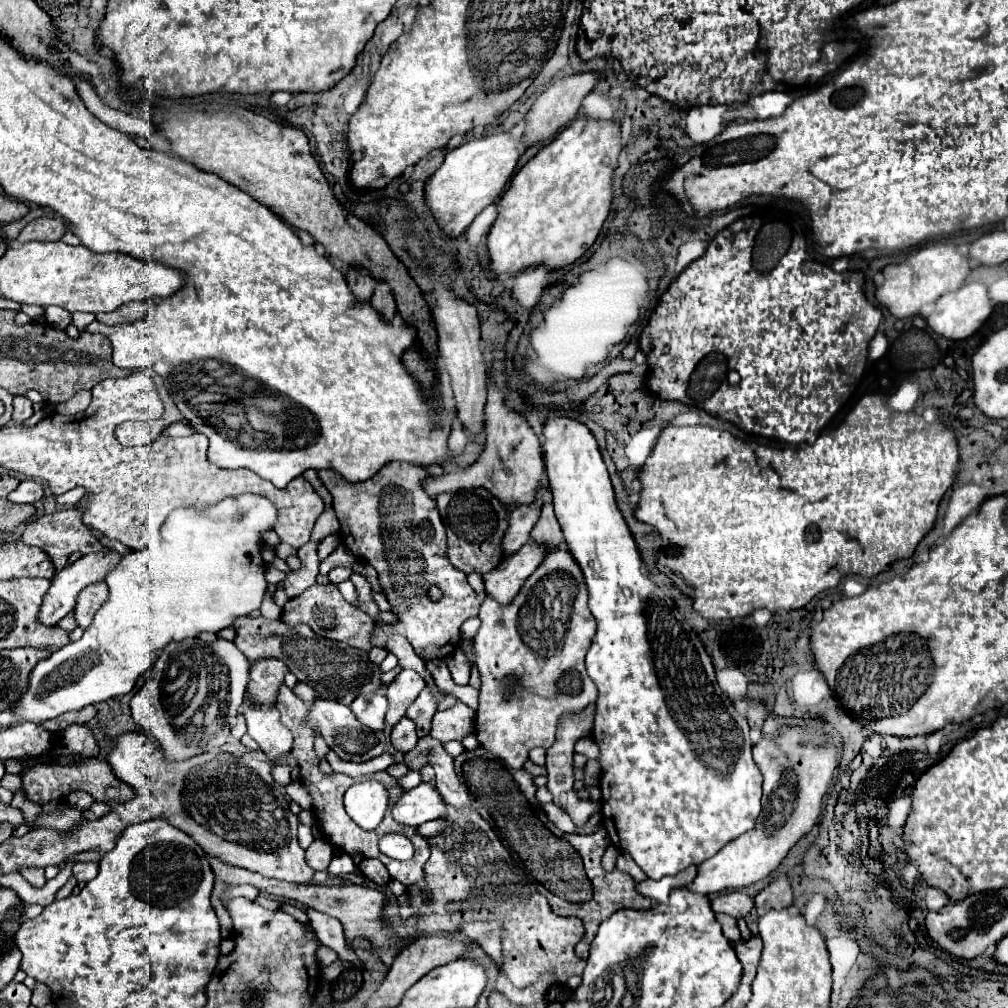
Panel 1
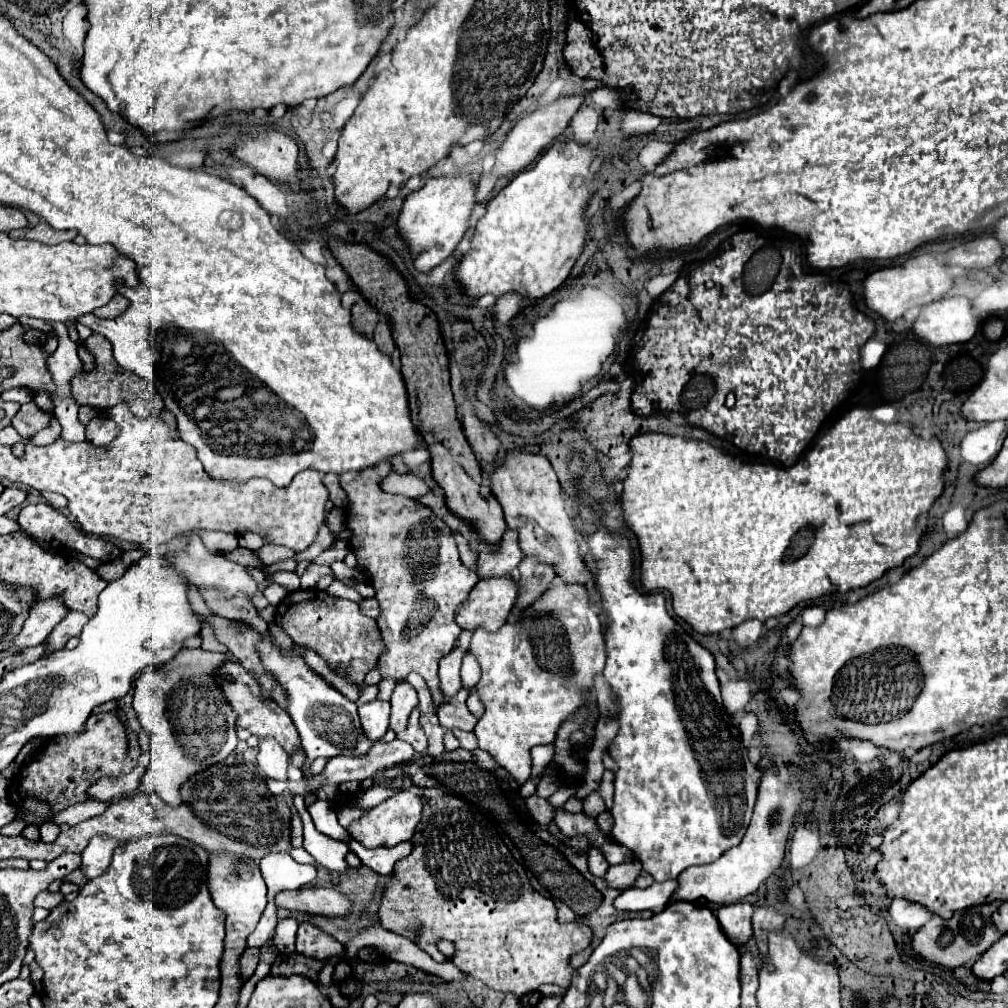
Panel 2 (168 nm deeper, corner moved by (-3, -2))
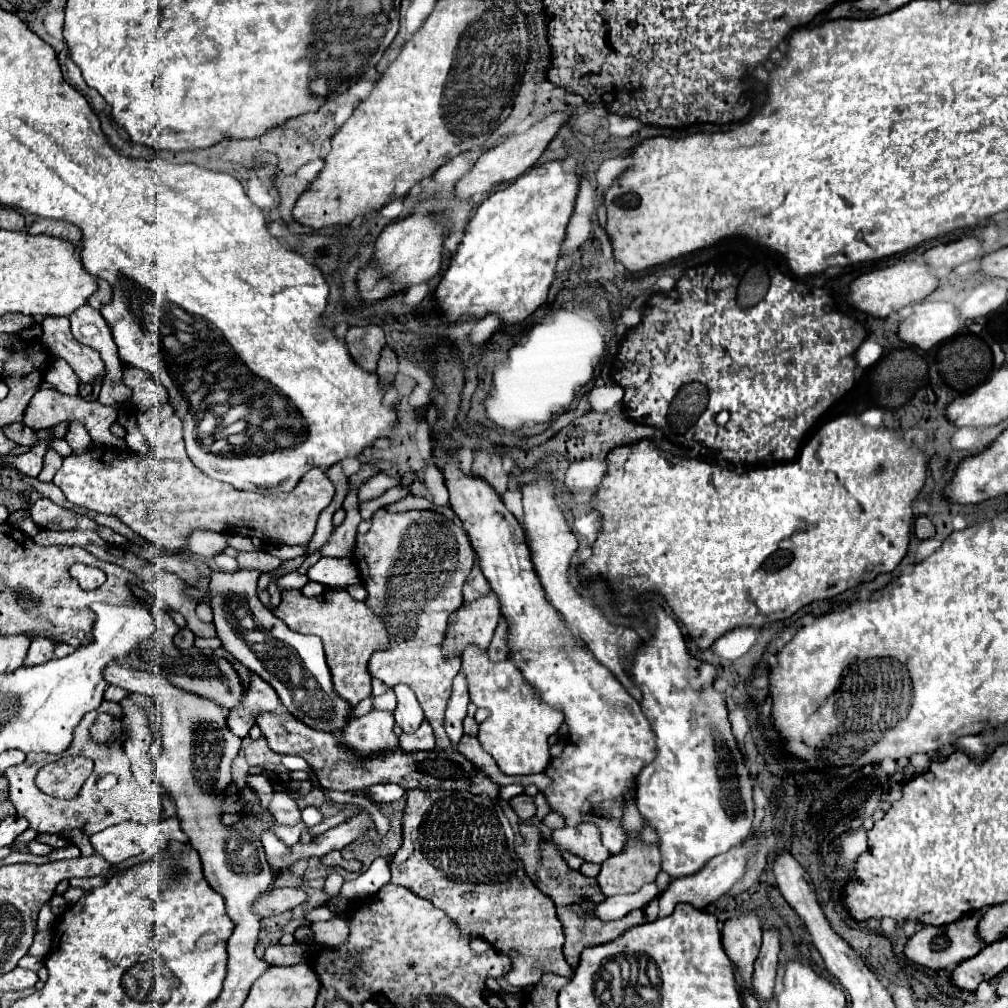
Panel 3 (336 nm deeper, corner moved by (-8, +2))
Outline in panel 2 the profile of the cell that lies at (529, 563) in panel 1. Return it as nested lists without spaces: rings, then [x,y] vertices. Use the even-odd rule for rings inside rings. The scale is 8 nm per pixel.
[[[512,576],[478,580],[466,602],[458,606],[454,618],[464,630],[474,630],[476,626],[482,626],[484,630],[494,632],[504,626],[516,602],[516,592],[518,584]]]

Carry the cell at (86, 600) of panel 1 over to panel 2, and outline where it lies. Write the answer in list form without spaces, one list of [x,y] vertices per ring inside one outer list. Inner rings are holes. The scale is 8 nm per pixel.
[[[68,612],[68,616],[48,634],[46,638],[46,646],[50,646],[50,650],[46,650],[46,654],[56,652],[58,648],[64,648],[64,644],[72,638],[72,636],[80,636],[84,624],[88,622],[86,614],[80,612]]]

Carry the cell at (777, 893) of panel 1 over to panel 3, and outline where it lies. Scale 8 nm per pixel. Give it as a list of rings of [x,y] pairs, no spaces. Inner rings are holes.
[[[765,928],[763,930],[763,946],[761,946],[761,952],[755,960],[755,974],[753,974],[753,990],[759,994],[761,1000],[773,998],[779,950],[781,950],[779,930]]]

